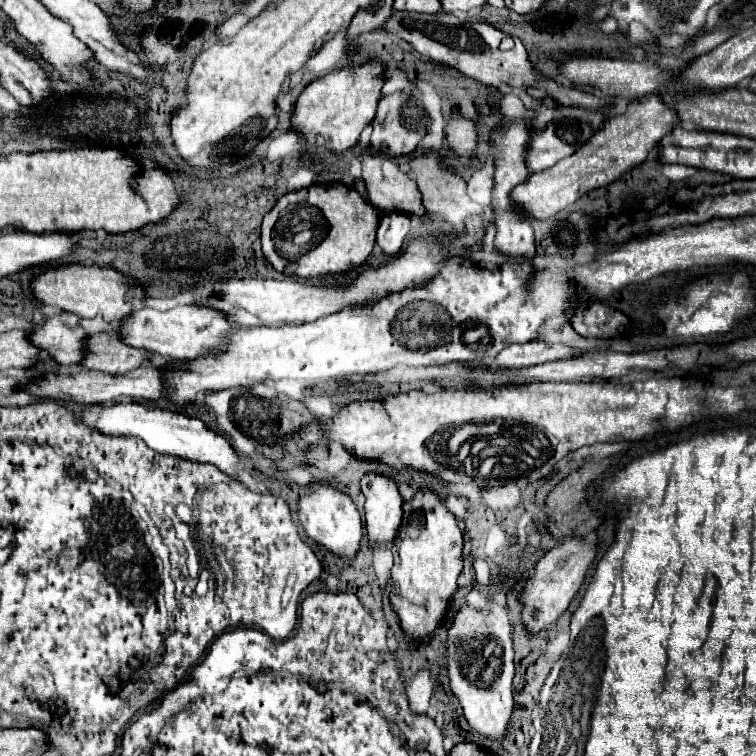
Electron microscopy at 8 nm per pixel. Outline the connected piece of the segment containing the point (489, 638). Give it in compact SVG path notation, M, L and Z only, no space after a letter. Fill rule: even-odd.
M497 592L489 598L491 612L479 614L471 608L463 608L449 626L449 678L451 690L463 706L463 714L469 726L481 736L503 742L507 736L511 710L513 710L513 644L511 644L511 624L505 608L505 594Z

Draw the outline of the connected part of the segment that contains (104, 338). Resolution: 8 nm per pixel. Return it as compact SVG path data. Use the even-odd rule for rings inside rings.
M99 332L89 336L85 342L85 352L87 356L83 356L79 366L107 374L125 374L143 366L151 358L149 352L125 346L113 332Z

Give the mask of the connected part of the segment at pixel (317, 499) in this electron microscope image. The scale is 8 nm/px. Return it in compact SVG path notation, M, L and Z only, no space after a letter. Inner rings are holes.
M311 482L311 484L303 486L303 490L305 492L299 496L299 504L297 504L297 508L299 508L297 516L299 516L299 522L305 528L307 536L339 556L353 558L355 550L359 548L359 540L363 536L363 520L361 520L359 510L355 508L353 500L347 494L343 494L331 486L325 486L325 484Z

